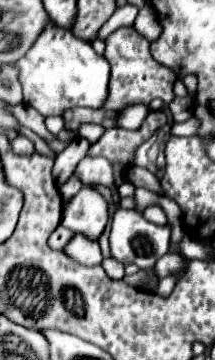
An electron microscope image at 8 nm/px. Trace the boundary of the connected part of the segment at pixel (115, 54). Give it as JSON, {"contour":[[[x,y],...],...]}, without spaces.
{"contour":[[[123,26],[111,32],[105,38],[105,58],[111,64],[111,80],[109,80],[109,98],[103,106],[103,110],[121,110],[121,106],[131,104],[145,104],[149,106],[151,100],[159,98],[165,104],[173,100],[173,84],[177,80],[175,72],[171,68],[161,66],[159,62],[153,62],[153,56],[149,52],[149,40],[137,34],[133,26]]]}

